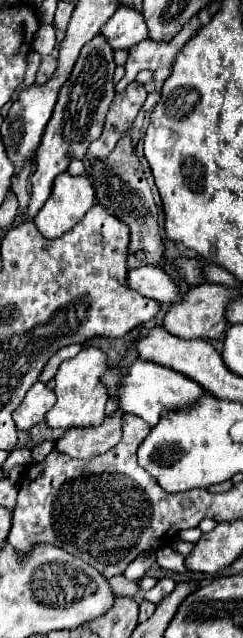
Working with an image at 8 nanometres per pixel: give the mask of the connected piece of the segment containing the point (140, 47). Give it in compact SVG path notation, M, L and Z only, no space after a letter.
M193 16L183 28L181 32L169 40L169 42L155 42L155 40L145 40L141 44L137 44L137 48L129 48L129 58L125 64L125 78L115 84L117 92L123 92L131 82L135 82L137 74L141 70L151 70L155 72L159 66L167 66L173 62L173 58L177 56L177 52L189 42L189 38L201 28L199 18Z

